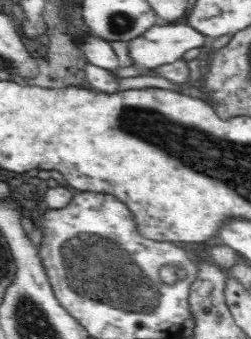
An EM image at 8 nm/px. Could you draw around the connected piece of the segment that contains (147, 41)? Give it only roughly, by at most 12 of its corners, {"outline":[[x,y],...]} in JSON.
{"outline":[[187,24],[155,25],[132,39],[135,65],[157,69],[202,47]]}

